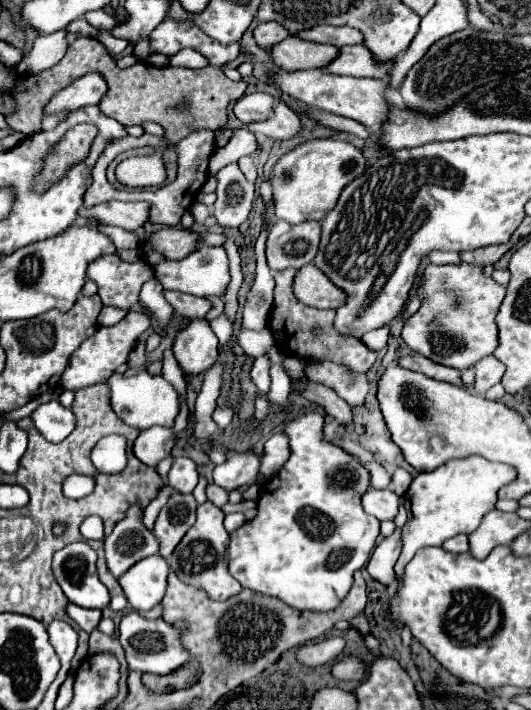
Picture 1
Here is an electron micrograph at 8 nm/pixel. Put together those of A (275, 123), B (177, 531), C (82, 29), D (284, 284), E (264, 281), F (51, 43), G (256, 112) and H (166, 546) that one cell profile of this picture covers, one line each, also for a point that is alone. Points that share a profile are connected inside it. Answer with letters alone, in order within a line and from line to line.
A
B H
C
D
E
F
G

